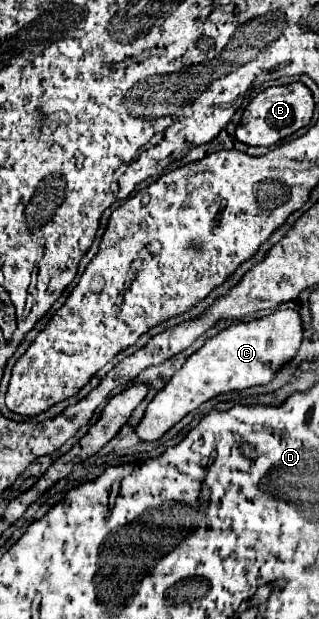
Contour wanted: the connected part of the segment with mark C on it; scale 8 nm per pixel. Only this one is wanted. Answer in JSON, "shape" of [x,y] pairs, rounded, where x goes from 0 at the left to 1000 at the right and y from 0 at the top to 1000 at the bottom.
{"shape":[[[887,499],[856,509],[793,515],[774,522],[737,522],[693,538],[655,544],[643,557],[611,567],[580,590],[549,599],[530,619],[461,654],[442,683],[423,700],[442,712],[492,712],[524,693],[567,680],[592,664],[655,648],[687,635],[774,628],[793,622],[837,622],[856,603],[931,574],[950,548],[950,522],[931,499]]]}

